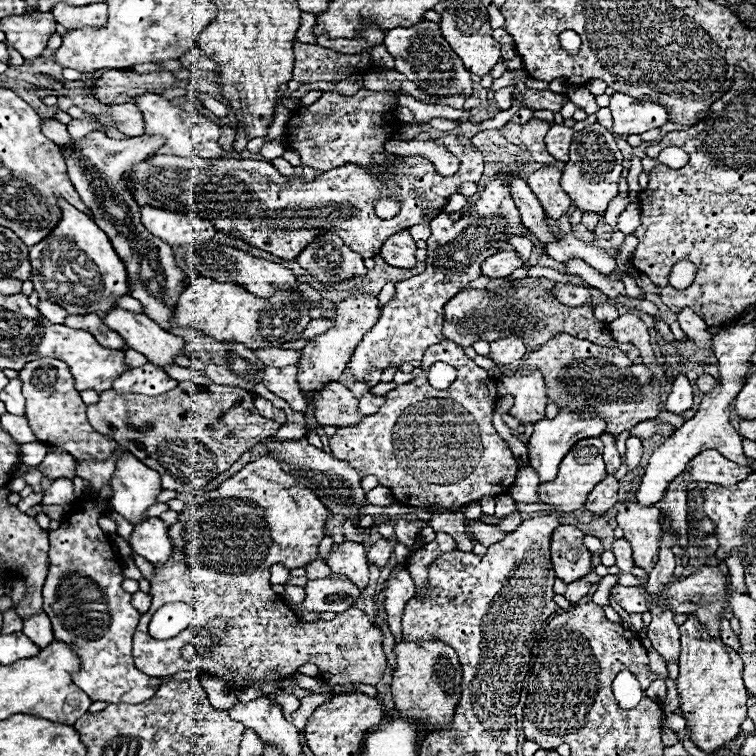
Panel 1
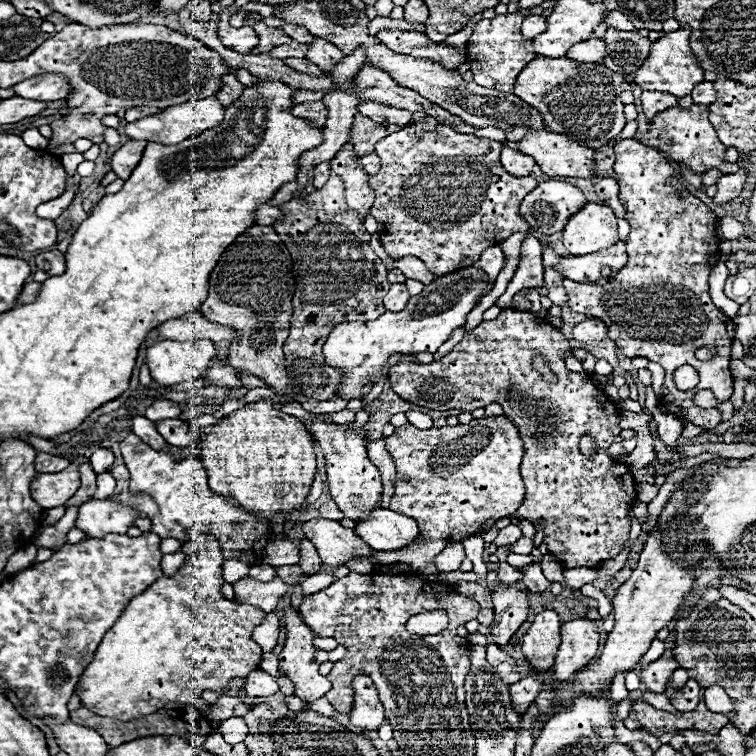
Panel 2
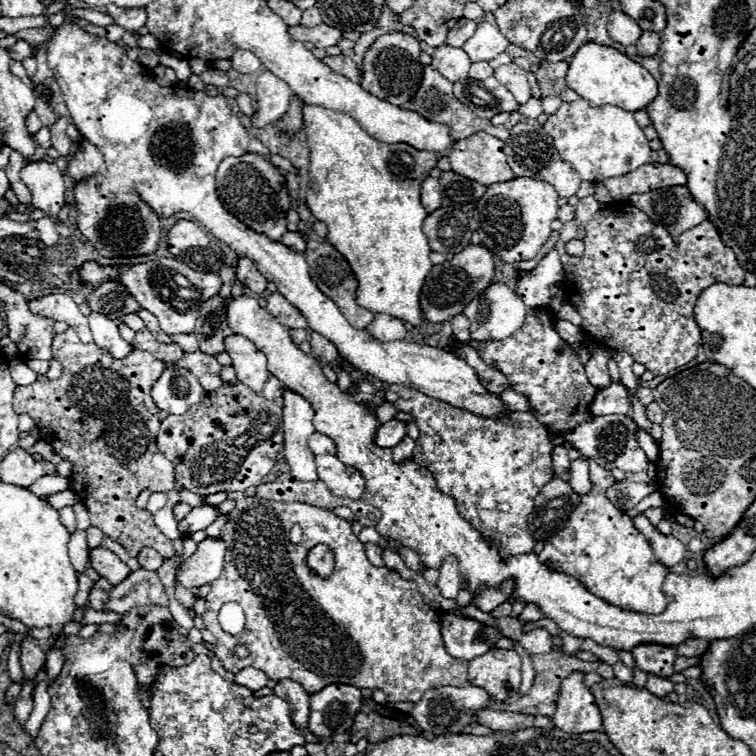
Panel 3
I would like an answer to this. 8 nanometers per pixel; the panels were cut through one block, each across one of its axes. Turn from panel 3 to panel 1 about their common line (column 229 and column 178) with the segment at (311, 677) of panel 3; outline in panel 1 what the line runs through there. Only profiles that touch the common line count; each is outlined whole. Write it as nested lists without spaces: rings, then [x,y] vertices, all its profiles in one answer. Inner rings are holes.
[[[262,456],[246,464],[238,474],[224,480],[216,490],[196,494],[188,500],[190,508],[178,514],[178,522],[168,528],[168,534],[174,542],[174,558],[166,566],[154,566],[156,578],[152,580],[150,596],[152,606],[146,614],[140,616],[140,624],[134,632],[134,664],[140,672],[148,676],[166,676],[190,668],[182,658],[182,648],[190,644],[204,626],[214,618],[226,620],[226,634],[222,636],[220,646],[210,646],[210,652],[204,656],[204,672],[210,676],[222,678],[232,690],[248,686],[248,680],[280,680],[288,678],[292,670],[300,668],[306,662],[314,662],[320,670],[322,680],[332,684],[352,684],[364,682],[376,686],[386,668],[386,656],[382,652],[382,632],[368,620],[368,616],[350,608],[344,614],[338,614],[332,620],[300,622],[296,614],[286,606],[286,602],[274,591],[268,591],[266,570],[278,562],[286,568],[302,568],[306,562],[312,562],[318,556],[318,544],[324,538],[324,528],[330,510],[320,502],[320,498],[306,486],[302,486],[292,474],[282,470],[280,460],[272,456]],[[168,602],[186,602],[192,606],[194,624],[182,634],[168,640],[154,640],[148,634],[148,622],[152,614]]]

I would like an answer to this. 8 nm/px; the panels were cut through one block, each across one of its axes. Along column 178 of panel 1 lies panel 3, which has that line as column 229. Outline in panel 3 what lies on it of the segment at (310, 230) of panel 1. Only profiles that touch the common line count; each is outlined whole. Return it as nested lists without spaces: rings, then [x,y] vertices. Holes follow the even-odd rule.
[[[244,154],[238,158],[224,158],[216,170],[216,188],[224,206],[248,228],[266,234],[270,240],[280,240],[282,234],[288,232],[286,214],[290,210],[290,202],[284,176],[270,164],[266,156]]]

